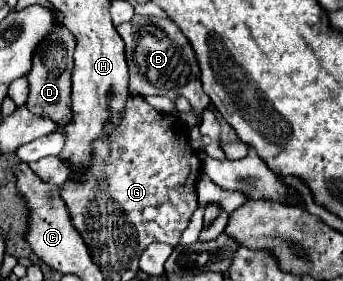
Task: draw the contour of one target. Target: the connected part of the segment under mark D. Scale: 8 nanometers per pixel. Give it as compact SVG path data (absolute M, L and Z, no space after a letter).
M57 28L49 38L37 46L33 56L33 68L27 74L29 80L29 98L27 108L37 114L51 118L59 128L67 126L73 120L71 110L71 72L73 72L73 52L75 52L75 38L69 34L67 28Z

